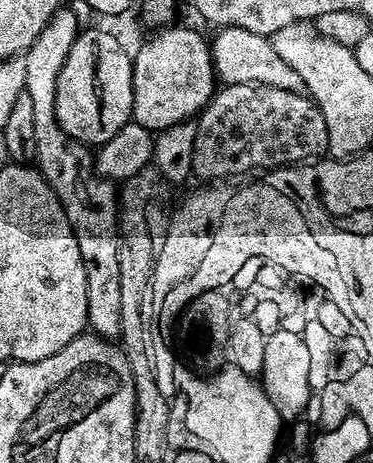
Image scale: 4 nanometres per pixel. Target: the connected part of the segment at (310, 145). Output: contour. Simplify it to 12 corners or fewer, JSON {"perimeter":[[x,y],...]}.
{"perimeter":[[222,86],[193,175],[300,165],[328,145],[308,94]]}

